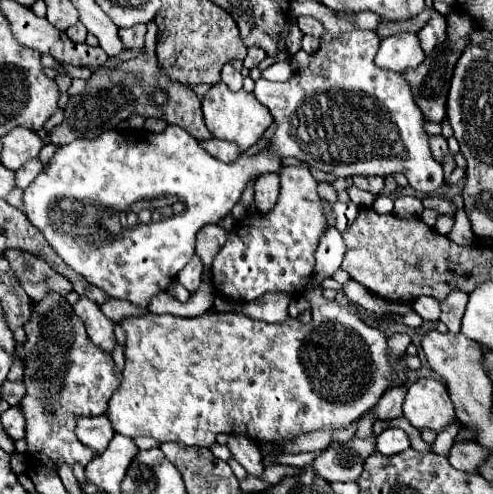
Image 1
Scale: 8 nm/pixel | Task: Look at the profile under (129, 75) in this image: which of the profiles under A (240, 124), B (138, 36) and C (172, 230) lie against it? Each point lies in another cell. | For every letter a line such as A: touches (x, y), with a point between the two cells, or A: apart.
A: touches (204, 120)
B: touches (145, 36)
C: touches (86, 138)

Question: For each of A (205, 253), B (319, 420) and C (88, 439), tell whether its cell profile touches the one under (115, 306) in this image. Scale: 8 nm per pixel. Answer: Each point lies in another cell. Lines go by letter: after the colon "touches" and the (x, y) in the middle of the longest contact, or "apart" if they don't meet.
A: apart
B: touches (132, 315)
C: apart

